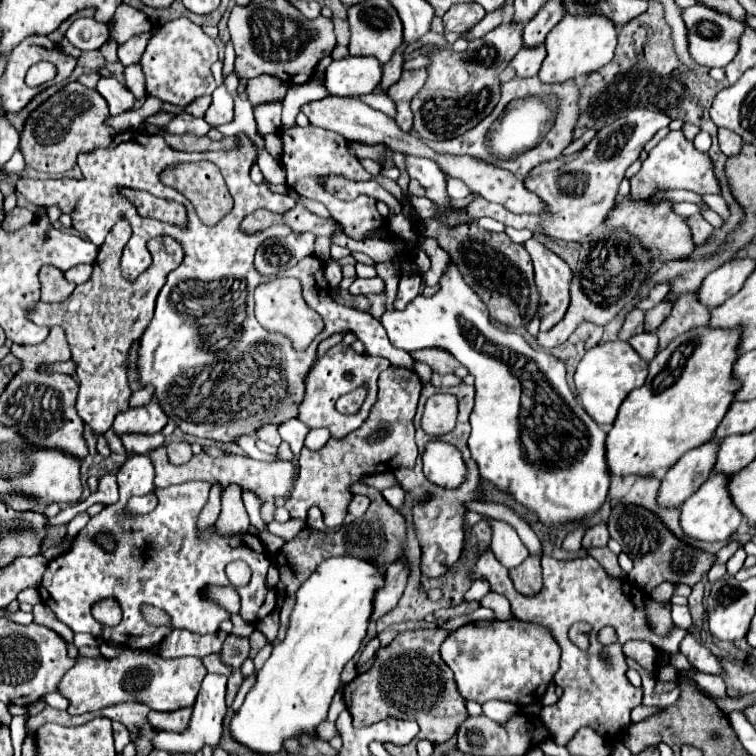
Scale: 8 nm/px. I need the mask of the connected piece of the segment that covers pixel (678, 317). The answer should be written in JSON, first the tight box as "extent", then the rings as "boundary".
{"extent":[657,292,709,350],"boundary":[[[689,292],[689,294],[679,294],[671,314],[667,316],[665,324],[659,326],[657,336],[659,336],[659,350],[663,350],[673,338],[677,338],[679,334],[695,328],[695,326],[703,326],[709,322],[709,308],[703,306],[697,298],[697,292]]]}

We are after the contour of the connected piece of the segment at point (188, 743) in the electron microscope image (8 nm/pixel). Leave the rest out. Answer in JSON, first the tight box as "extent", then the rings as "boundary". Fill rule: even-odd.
{"extent":[152,674,227,754],"boundary":[[[207,674],[199,696],[195,700],[193,706],[193,714],[191,720],[187,724],[187,728],[183,732],[157,732],[152,743],[154,748],[161,748],[161,750],[171,750],[171,752],[185,752],[185,754],[197,754],[199,750],[203,750],[203,746],[211,746],[217,748],[221,734],[223,734],[223,720],[227,714],[227,704],[225,704],[225,686],[227,686],[227,678],[219,676],[219,674]]]}

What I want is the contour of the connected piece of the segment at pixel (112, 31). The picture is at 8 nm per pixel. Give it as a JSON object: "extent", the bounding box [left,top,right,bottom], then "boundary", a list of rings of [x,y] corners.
{"extent":[107,4,151,44],"boundary":[[[121,4],[117,10],[115,10],[115,16],[107,22],[109,26],[109,36],[117,42],[117,44],[123,44],[127,42],[131,36],[135,34],[141,34],[141,32],[147,32],[151,28],[151,22],[149,18],[145,16],[145,12],[141,10],[135,10],[127,4]]]}

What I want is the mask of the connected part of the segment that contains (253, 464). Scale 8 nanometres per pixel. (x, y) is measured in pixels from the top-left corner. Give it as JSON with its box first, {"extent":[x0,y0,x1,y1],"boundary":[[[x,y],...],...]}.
{"extent":[149,446,293,522],"boundary":[[[159,446],[157,450],[149,452],[153,468],[155,468],[155,488],[165,488],[165,486],[173,486],[173,484],[183,484],[189,480],[203,480],[209,484],[219,484],[223,490],[229,484],[237,484],[243,492],[253,492],[259,500],[261,500],[261,518],[265,522],[273,520],[273,510],[275,510],[275,498],[287,494],[291,490],[291,478],[293,478],[293,462],[259,462],[259,460],[251,460],[251,458],[243,458],[243,456],[219,456],[219,458],[211,458],[207,452],[201,452],[197,456],[193,456],[193,460],[181,466],[173,466],[167,460],[165,448]]]}

